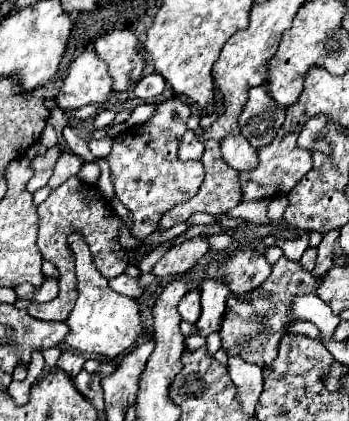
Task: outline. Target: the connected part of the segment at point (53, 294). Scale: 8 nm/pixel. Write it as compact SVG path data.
M45 280L43 286L39 286L33 294L33 302L49 302L53 298L57 298L57 292L59 292L59 286L57 286L57 280Z

